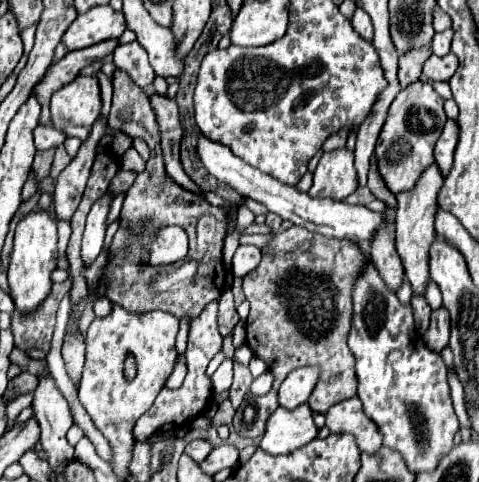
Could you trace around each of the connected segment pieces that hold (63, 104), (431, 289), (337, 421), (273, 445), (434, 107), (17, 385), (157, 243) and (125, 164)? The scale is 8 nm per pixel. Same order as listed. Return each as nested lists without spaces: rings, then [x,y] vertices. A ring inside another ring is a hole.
[[[77,76],[51,96],[51,122],[65,136],[87,138],[101,112],[101,92],[95,76]]]
[[[433,282],[427,284],[427,288],[425,288],[425,298],[427,298],[427,302],[429,302],[429,306],[431,306],[433,310],[441,306],[441,292],[439,292],[437,284],[433,284]]]
[[[349,398],[345,402],[337,402],[325,414],[327,428],[333,434],[351,434],[361,452],[377,452],[381,448],[381,434],[377,426],[363,414],[361,400]]]
[[[307,404],[297,406],[295,410],[277,408],[267,420],[267,430],[261,440],[263,452],[275,454],[291,454],[311,440],[315,440],[319,428],[313,422],[313,412]]]
[[[413,82],[393,100],[375,146],[377,170],[393,196],[411,190],[417,184],[421,172],[435,162],[433,146],[441,136],[445,120],[447,116],[443,110],[443,98],[431,88],[429,82]]]
[[[21,372],[19,376],[15,376],[15,378],[11,378],[11,380],[9,380],[9,386],[7,386],[5,396],[9,394],[9,396],[11,396],[11,400],[13,400],[13,398],[17,398],[19,394],[33,392],[33,390],[37,388],[37,384],[39,384],[39,378],[37,378],[37,376],[29,374],[29,372]]]
[[[167,226],[157,232],[153,240],[143,240],[145,248],[149,248],[149,264],[165,266],[187,256],[187,234],[179,226]]]
[[[131,146],[123,156],[121,156],[121,168],[123,170],[137,170],[143,172],[145,170],[145,160],[137,154],[137,150]]]

